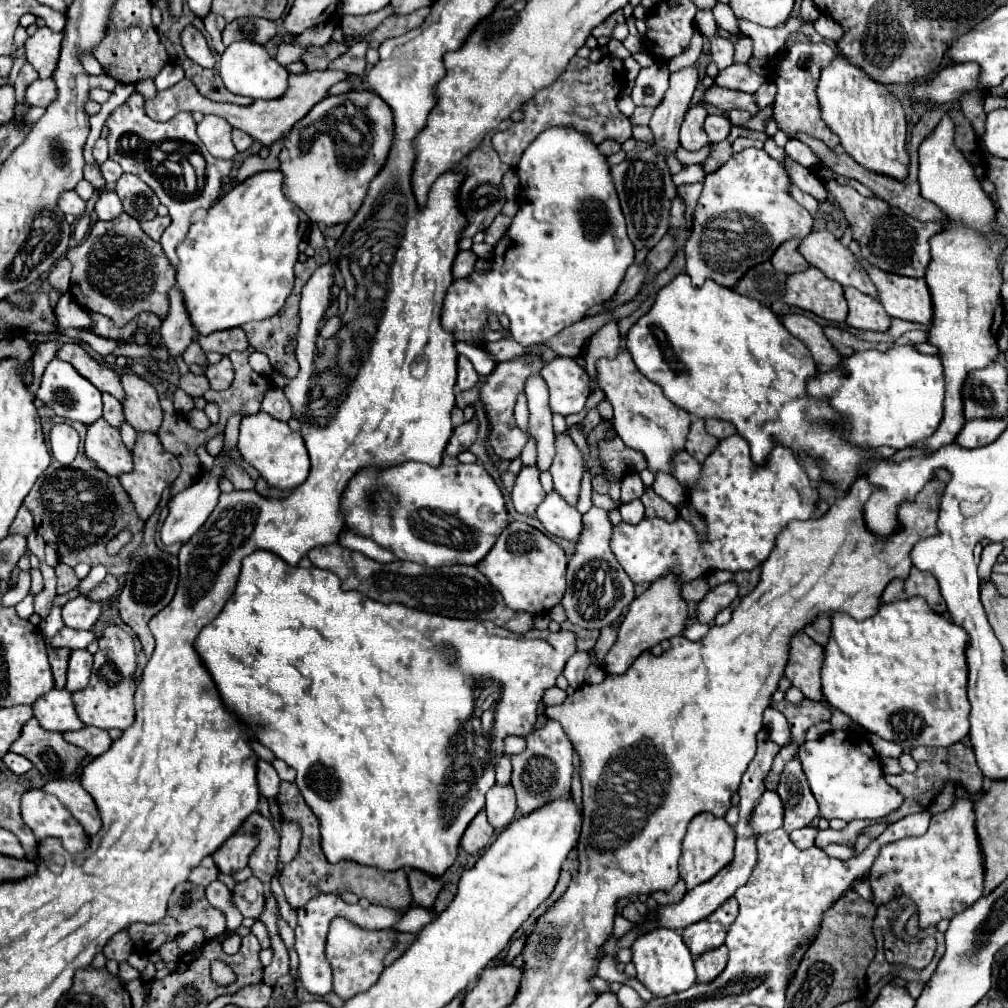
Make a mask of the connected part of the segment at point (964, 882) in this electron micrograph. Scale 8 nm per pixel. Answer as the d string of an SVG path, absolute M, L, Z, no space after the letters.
M964 794L954 798L948 810L932 816L926 834L882 846L868 874L872 904L882 906L896 896L910 896L918 906L920 930L972 906L984 894L984 852L980 850L974 822L974 802Z

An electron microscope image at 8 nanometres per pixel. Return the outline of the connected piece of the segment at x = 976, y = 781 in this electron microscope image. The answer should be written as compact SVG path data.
M956 742L948 748L918 748L918 770L914 774L898 774L898 776L886 776L886 780L900 790L900 794L904 794L904 802L898 810L894 810L892 814L884 816L884 822L896 822L908 814L914 812L922 812L928 808L928 804L938 796L942 784L946 780L952 782L960 782L966 786L968 794L976 794L982 788L982 774L980 768L976 766L976 758L972 748L966 748L962 742Z

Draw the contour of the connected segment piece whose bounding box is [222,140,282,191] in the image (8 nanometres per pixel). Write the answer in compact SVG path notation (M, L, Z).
M278 140L276 144L270 146L270 154L268 154L268 158L260 158L258 154L248 156L248 158L244 160L244 164L240 166L240 170L238 170L236 177L232 182L223 186L222 191L235 186L236 183L240 183L242 180L246 180L248 176L252 176L252 174L256 174L256 172L262 172L262 170L278 170L278 166L280 166L280 162L278 162L278 154L280 154L280 150L282 150L282 140Z

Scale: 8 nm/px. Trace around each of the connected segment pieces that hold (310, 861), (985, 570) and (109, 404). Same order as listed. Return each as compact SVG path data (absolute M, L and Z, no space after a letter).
M282 782L276 800L278 800L280 812L282 812L282 820L298 824L302 830L300 852L296 854L296 858L290 864L284 866L284 870L280 874L280 884L284 888L286 900L290 902L290 906L294 910L300 910L300 906L304 906L304 902L312 900L314 896L342 894L342 892L354 892L358 898L368 898L372 904L380 904L380 906L392 906L392 908L400 908L400 910L410 906L412 894L408 888L404 868L394 870L394 872L386 872L386 870L378 870L376 866L364 866L364 864L358 864L352 860L340 860L340 864L328 862L322 848L320 848L318 818L308 808L308 804L302 800L298 786L294 782Z
M990 542L988 546L984 546L984 552L982 552L982 560L980 560L980 566L978 566L978 574L980 574L980 578L984 580L984 576L986 574L990 574L992 572L992 566L994 566L994 562L996 562L996 558L998 558L998 554L1002 552L1002 544L1000 542Z
M102 394L102 400L104 400L104 416L102 416L102 418L104 418L110 426L118 428L118 426L124 422L122 404L120 404L116 398L112 398L110 394Z

